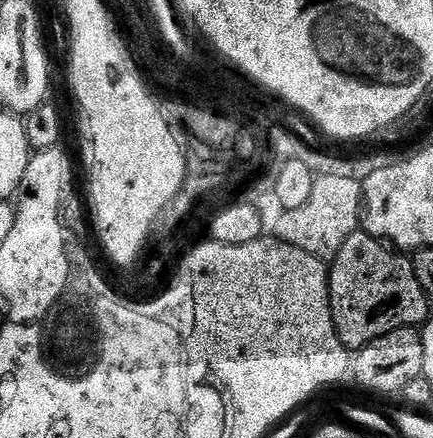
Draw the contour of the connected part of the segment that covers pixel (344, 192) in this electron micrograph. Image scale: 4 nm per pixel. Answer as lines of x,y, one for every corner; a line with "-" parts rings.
320,174
313,185
313,193
301,209
280,210
275,219
274,238
281,240
285,245
293,245
293,249
305,249
313,257
330,261
345,245
345,241
355,231
360,230
361,216
364,214
365,204
363,201
363,184
353,177
333,177
332,175

